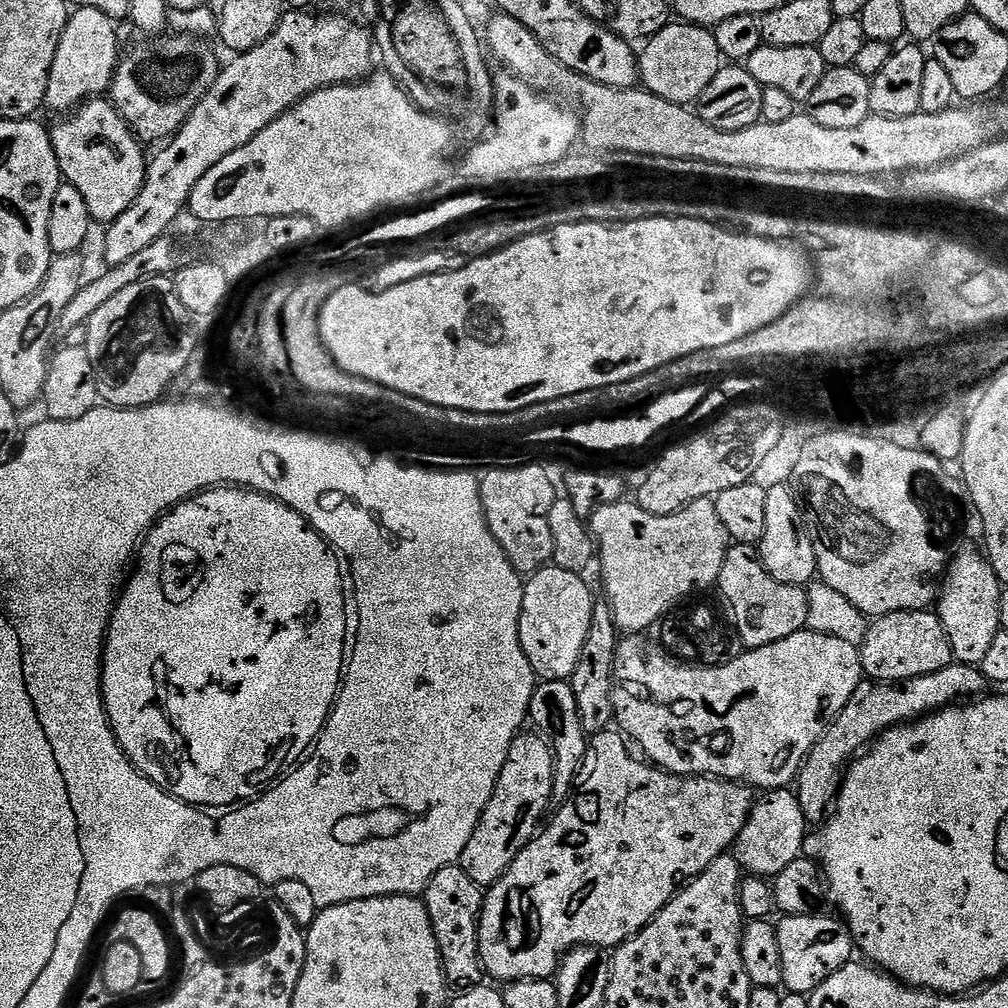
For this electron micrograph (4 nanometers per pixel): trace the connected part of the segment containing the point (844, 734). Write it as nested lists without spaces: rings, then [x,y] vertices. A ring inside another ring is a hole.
[[[953,662],[934,674],[926,674],[913,680],[877,682],[861,679],[848,705],[825,727],[820,733],[820,739],[808,751],[808,757],[794,781],[805,816],[812,822],[825,819],[824,803],[828,799],[829,803],[834,794],[839,793],[846,765],[857,754],[863,753],[885,730],[918,720],[957,702],[979,697],[983,688],[986,688],[986,681],[979,667],[959,662]]]

